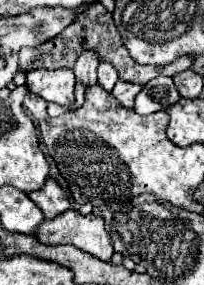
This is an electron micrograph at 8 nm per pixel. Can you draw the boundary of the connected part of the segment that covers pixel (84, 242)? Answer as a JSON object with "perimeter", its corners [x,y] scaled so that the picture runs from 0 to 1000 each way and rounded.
{"perimeter":[[[333,733],[294,761],[206,775],[186,846],[225,860],[363,860],[500,916],[539,916],[559,895],[559,860],[510,804],[510,768],[461,754],[392,754],[373,733]]]}

